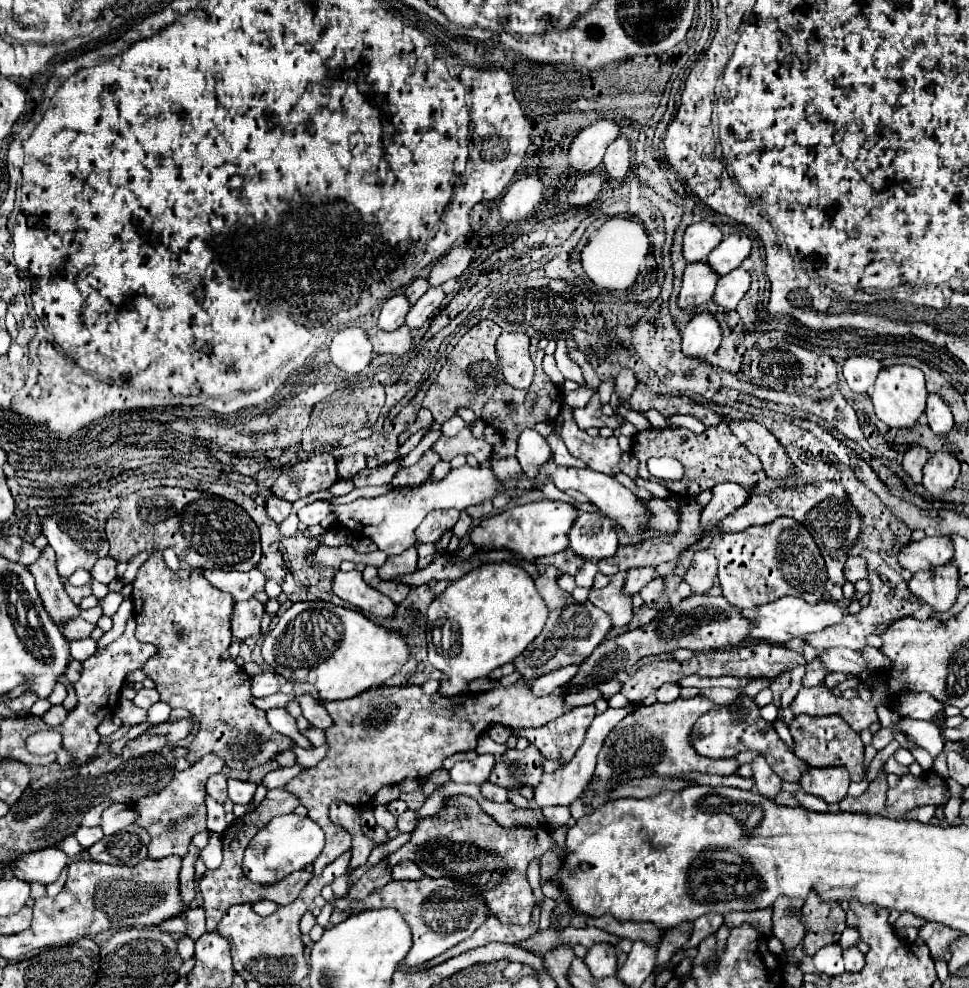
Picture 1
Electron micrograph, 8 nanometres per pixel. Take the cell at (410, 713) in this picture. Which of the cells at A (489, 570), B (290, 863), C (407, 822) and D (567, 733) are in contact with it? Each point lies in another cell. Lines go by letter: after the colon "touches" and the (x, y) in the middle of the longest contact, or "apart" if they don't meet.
A: touches (448, 696)
B: touches (323, 833)
C: apart
D: touches (538, 726)

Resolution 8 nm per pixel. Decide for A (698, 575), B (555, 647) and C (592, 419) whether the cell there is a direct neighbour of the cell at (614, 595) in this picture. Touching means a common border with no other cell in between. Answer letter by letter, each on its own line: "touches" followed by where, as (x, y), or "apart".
A: apart
B: touches (602, 610)
C: apart

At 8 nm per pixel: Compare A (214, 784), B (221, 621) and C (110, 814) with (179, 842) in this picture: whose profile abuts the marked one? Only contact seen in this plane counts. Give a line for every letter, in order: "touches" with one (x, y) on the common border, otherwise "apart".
A: touches (210, 777)
B: touches (214, 754)
C: touches (135, 814)

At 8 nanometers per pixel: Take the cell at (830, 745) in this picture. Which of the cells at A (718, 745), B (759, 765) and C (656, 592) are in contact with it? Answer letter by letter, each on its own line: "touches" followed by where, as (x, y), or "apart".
A: touches (800, 758)
B: apart
C: apart

